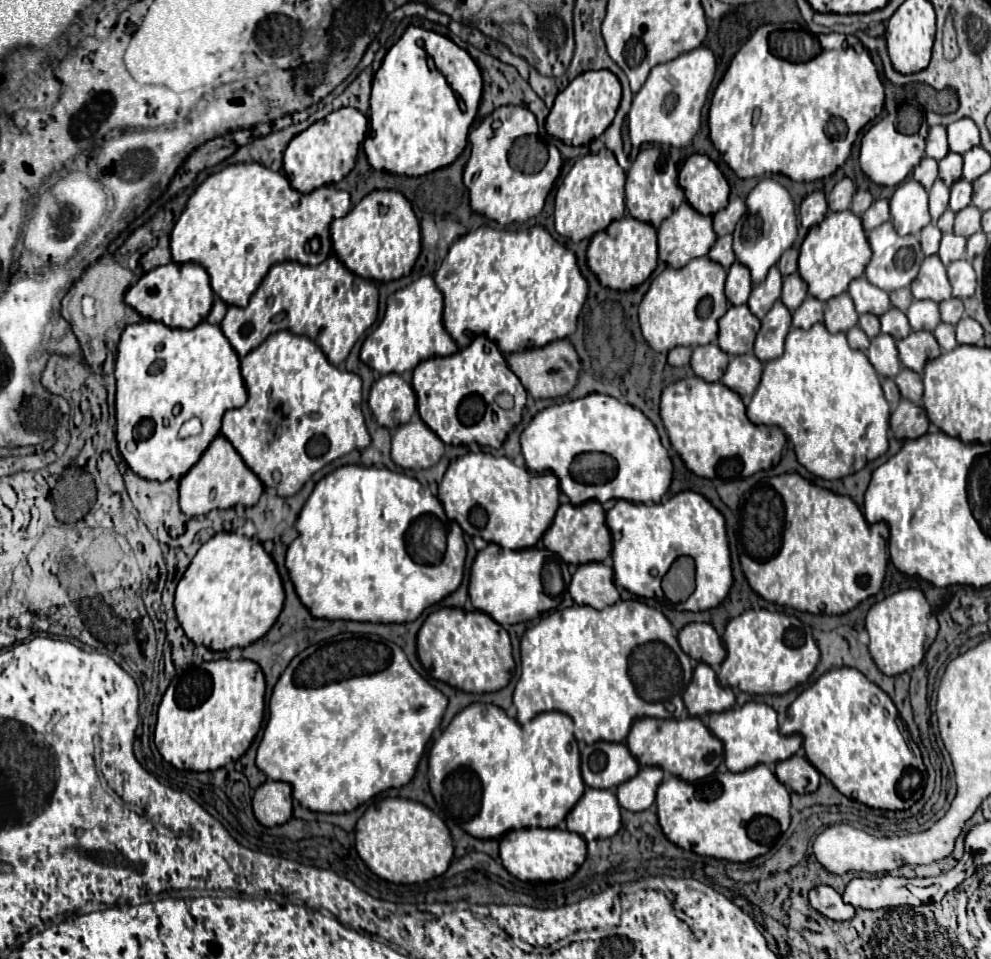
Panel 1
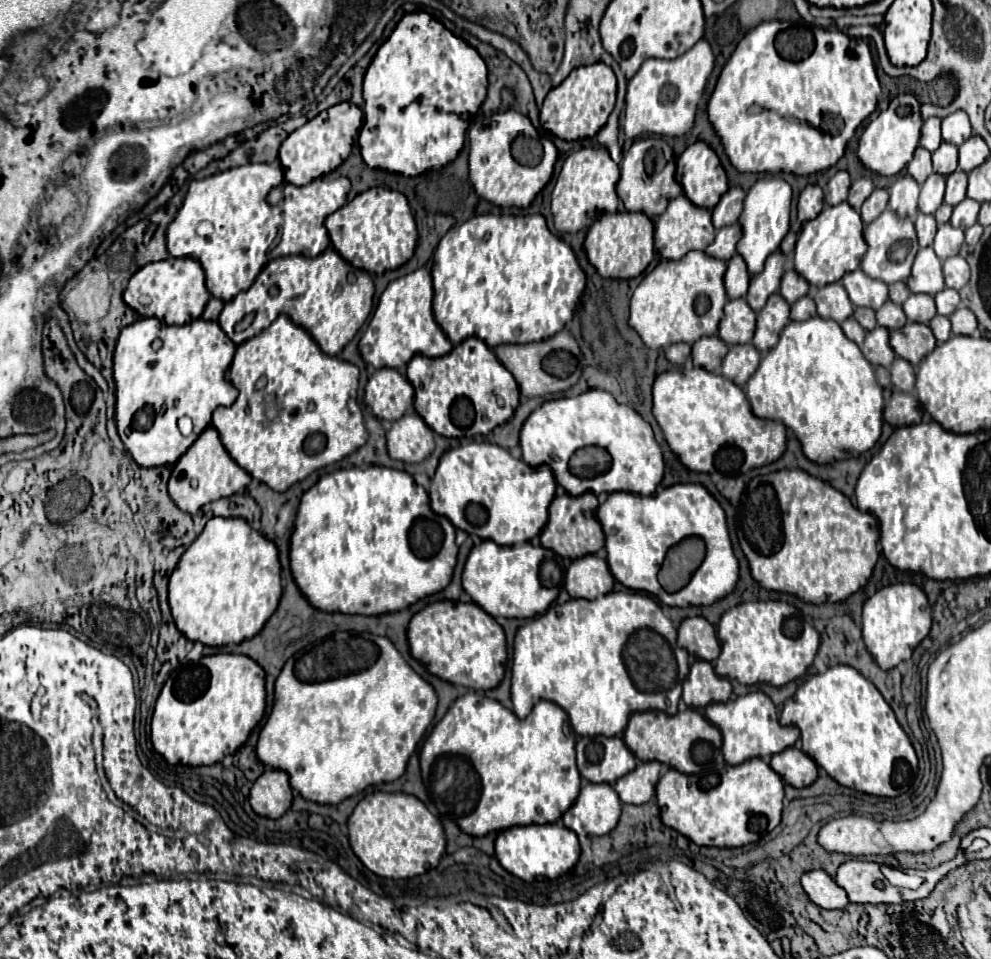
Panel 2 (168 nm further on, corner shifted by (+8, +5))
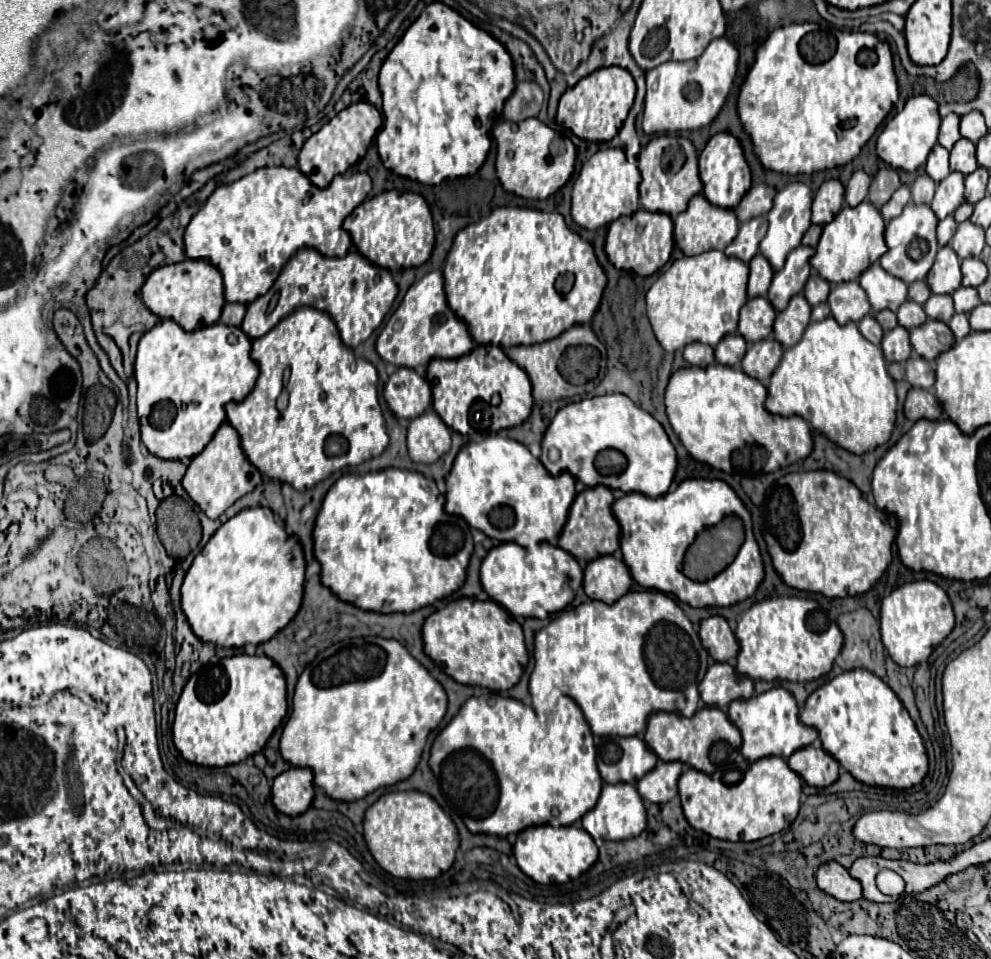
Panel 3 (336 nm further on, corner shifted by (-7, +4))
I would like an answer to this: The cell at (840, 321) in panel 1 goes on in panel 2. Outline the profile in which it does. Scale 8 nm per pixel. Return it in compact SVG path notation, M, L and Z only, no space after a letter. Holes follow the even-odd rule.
M839 282L819 288L815 294L815 304L817 304L817 314L821 318L831 318L839 324L849 316L853 316L853 304Z

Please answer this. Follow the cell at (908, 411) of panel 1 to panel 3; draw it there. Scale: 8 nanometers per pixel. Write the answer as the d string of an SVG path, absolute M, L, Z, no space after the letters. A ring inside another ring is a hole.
M912 387L906 395L906 403L904 403L904 415L910 421L918 421L918 419L940 419L942 417L942 405L938 403L936 395L928 389L916 389Z

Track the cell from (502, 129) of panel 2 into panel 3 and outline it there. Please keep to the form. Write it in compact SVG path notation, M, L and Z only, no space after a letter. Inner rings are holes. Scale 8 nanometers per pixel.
M538 119L524 121L502 121L492 131L498 143L496 173L506 191L516 193L526 199L546 199L556 193L574 173L575 161L548 161L550 145L556 137L556 131L546 127Z

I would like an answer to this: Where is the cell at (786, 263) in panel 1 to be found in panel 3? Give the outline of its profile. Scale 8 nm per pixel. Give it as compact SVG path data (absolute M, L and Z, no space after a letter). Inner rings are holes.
M810 225L810 229L806 231L806 235L804 235L804 239L802 239L802 245L816 247L820 235L822 235L822 227L820 227L820 225Z

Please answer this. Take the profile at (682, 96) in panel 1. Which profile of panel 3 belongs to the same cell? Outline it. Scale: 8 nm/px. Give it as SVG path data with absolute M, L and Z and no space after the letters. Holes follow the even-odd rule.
M714 39L708 49L692 61L666 61L646 73L646 105L644 105L644 133L662 131L692 131L706 127L720 113L738 69L738 49L726 39Z

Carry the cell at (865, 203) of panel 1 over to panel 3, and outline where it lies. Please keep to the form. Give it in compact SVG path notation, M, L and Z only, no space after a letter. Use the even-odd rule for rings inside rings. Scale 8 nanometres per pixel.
M880 169L874 179L872 179L872 185L870 185L870 193L868 193L868 199L874 203L874 207L882 207L890 197L892 193L900 187L900 179L898 179L898 173L894 169Z

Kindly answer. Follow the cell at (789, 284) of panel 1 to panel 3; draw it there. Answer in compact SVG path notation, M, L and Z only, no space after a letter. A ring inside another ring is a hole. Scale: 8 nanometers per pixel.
M812 275L804 287L804 297L808 299L808 303L812 307L816 307L818 303L824 303L828 299L828 293L830 293L830 283L824 281L820 275Z

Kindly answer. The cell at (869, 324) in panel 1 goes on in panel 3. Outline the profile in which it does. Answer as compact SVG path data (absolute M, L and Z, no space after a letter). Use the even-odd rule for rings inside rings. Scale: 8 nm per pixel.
M878 311L878 313L874 313L874 317L878 319L878 323L882 325L884 331L890 331L890 329L894 329L898 325L896 313L892 313L892 311Z

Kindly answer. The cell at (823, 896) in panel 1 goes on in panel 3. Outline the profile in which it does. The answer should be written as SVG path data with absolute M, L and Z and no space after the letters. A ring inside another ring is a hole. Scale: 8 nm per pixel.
M828 861L818 869L818 887L838 901L856 901L862 897L862 885L836 861Z

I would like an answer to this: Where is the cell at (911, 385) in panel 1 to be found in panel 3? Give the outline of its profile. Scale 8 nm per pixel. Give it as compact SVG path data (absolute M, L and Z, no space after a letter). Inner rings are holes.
M912 355L906 361L906 381L912 387L930 389L934 385L934 369L932 369L932 365L924 357Z

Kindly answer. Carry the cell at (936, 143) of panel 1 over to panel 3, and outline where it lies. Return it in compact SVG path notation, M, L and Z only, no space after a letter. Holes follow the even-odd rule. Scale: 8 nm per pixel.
M950 113L942 119L942 125L940 125L940 135L938 135L938 143L946 149L952 149L952 145L962 137L960 131L958 131L958 125L960 125L960 117L956 113Z

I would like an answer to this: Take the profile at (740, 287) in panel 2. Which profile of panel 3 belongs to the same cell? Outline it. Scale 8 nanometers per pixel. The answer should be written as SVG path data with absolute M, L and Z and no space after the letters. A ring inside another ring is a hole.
M756 255L750 261L750 279L748 279L748 297L760 297L766 295L770 283L772 283L774 269L770 267L768 259L764 255Z

